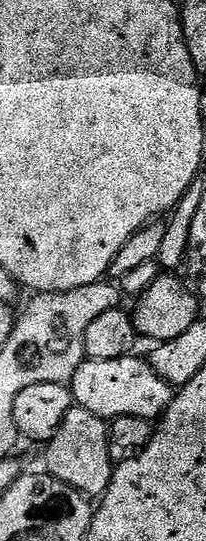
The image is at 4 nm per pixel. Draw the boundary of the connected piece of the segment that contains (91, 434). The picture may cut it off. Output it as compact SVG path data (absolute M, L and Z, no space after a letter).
M73 405L72 410L66 412L66 420L62 420L58 432L54 432L52 439L43 447L47 473L70 484L70 488L79 494L92 500L99 499L112 483L114 469L108 448L108 428L109 423L105 419L94 416L94 412L86 412L86 408Z

